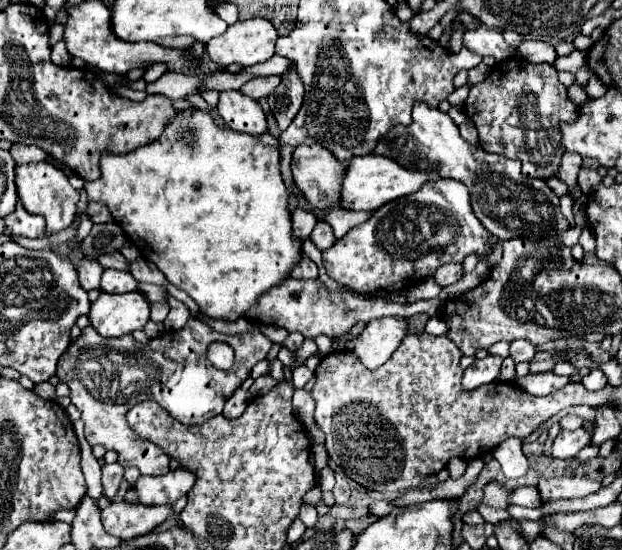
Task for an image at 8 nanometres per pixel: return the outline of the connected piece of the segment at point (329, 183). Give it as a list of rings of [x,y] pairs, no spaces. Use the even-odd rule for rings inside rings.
[[[299,144],[293,152],[291,168],[293,168],[295,184],[303,192],[305,200],[315,208],[313,214],[317,216],[317,220],[323,220],[327,212],[331,212],[333,208],[339,208],[337,202],[339,202],[339,192],[341,192],[343,172],[347,170],[347,162],[335,160],[335,156],[331,156],[327,148],[319,148],[319,144],[313,144],[313,146]]]

